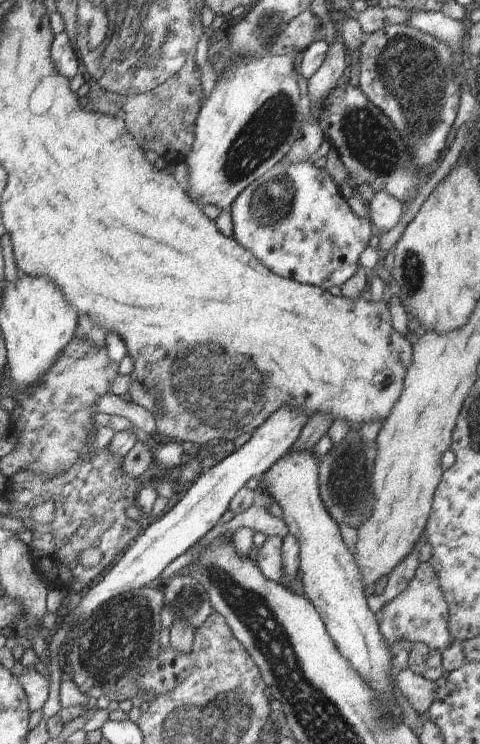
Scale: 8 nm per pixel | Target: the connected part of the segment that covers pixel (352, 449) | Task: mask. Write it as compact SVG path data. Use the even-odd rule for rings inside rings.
M354 431L317 458L320 498L328 514L340 525L358 530L372 516L375 498L371 484L376 453L376 442L364 447L360 433Z

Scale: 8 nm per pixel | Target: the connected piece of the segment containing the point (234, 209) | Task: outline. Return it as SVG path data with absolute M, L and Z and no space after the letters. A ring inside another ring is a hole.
M284 158L277 162L235 198L229 211L235 239L266 268L282 278L327 291L331 286L342 286L358 270L360 254L376 232L367 216L358 217L350 209L328 171L324 167L317 168L311 161L291 163Z

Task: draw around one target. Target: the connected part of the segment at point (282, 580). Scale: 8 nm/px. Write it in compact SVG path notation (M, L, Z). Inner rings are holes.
M266 537L257 553L256 565L268 580L292 590L291 582L287 581L285 577L283 562L281 561L282 543L283 538Z

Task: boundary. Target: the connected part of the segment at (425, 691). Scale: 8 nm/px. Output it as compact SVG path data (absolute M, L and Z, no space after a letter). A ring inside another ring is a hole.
M410 668L395 674L394 684L418 714L429 710L439 689L434 681L422 677Z

